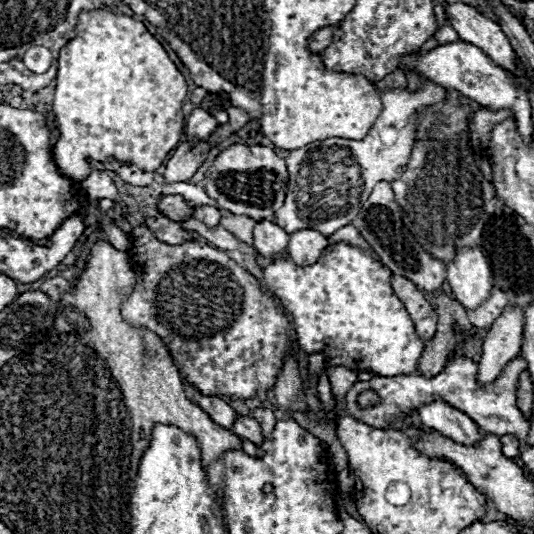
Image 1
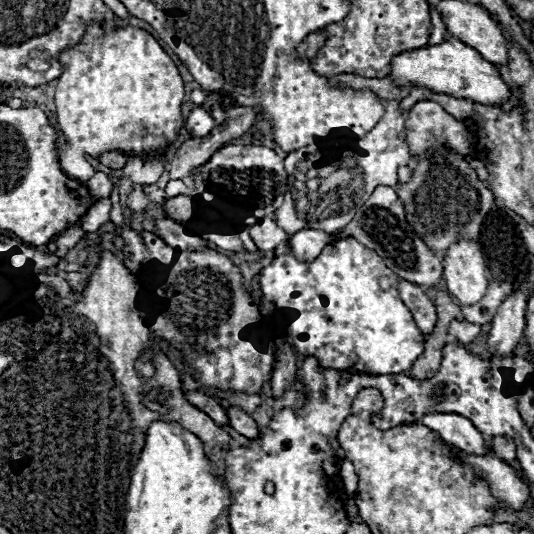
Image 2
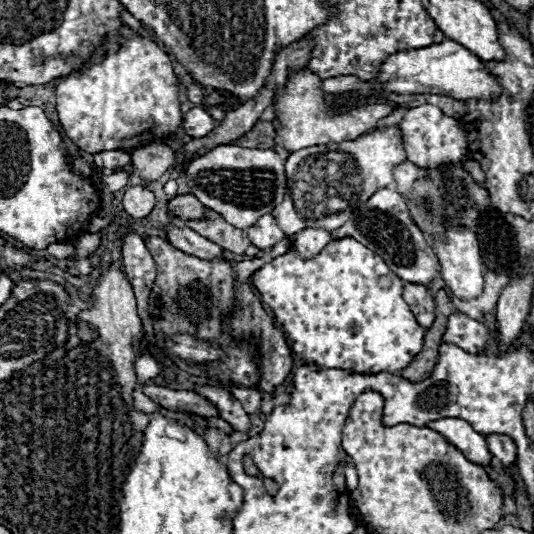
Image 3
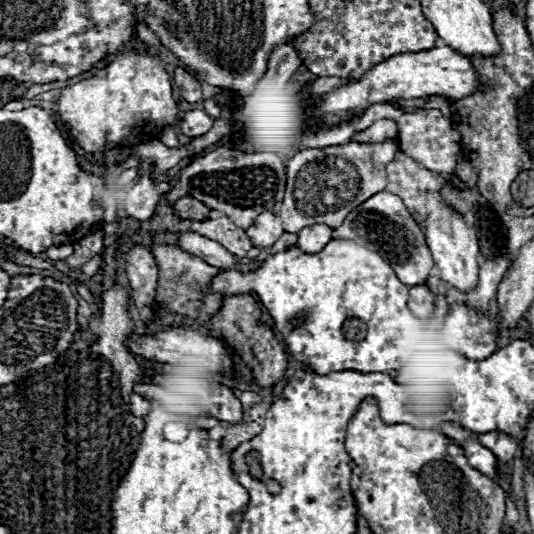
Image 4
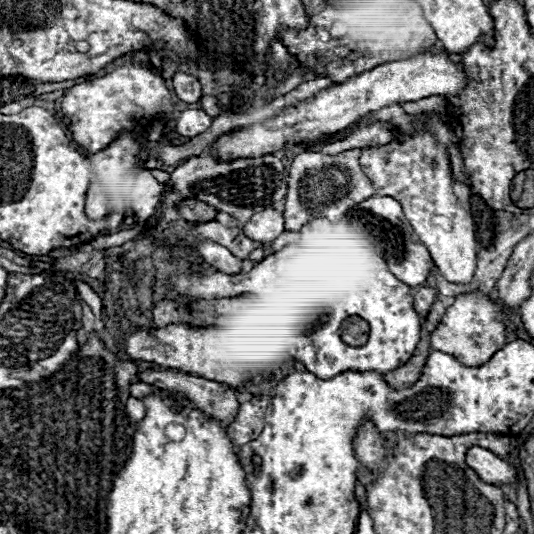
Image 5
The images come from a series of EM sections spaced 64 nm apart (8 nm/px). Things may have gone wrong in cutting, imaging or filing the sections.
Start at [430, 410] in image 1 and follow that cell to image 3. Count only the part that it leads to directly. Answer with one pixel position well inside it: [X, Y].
[473, 445]

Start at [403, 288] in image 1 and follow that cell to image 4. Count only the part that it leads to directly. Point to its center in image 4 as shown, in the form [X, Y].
[421, 302]

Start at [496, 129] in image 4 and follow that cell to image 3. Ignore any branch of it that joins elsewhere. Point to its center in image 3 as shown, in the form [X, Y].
[533, 129]

